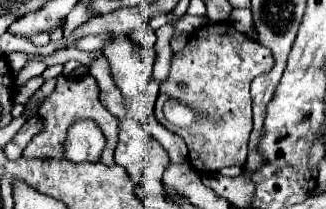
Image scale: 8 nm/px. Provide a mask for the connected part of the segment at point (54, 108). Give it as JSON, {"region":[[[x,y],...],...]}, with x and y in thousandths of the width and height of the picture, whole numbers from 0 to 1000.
{"region":[[[175,368],[169,435],[120,512],[120,550],[132,560],[132,608],[126,608],[120,646],[107,646],[107,665],[95,665],[95,684],[77,703],[71,751],[193,770],[193,684],[206,675],[206,627],[212,627],[218,589],[230,589],[230,569],[285,569],[291,589],[304,589],[304,608],[316,617],[316,636],[328,656],[328,694],[322,694],[322,722],[310,742],[310,780],[353,789],[347,722],[353,722],[359,675],[365,675],[365,569],[334,550],[328,522],[310,502],[310,483],[298,464],[298,388],[285,368],[230,368],[230,378]]]}

